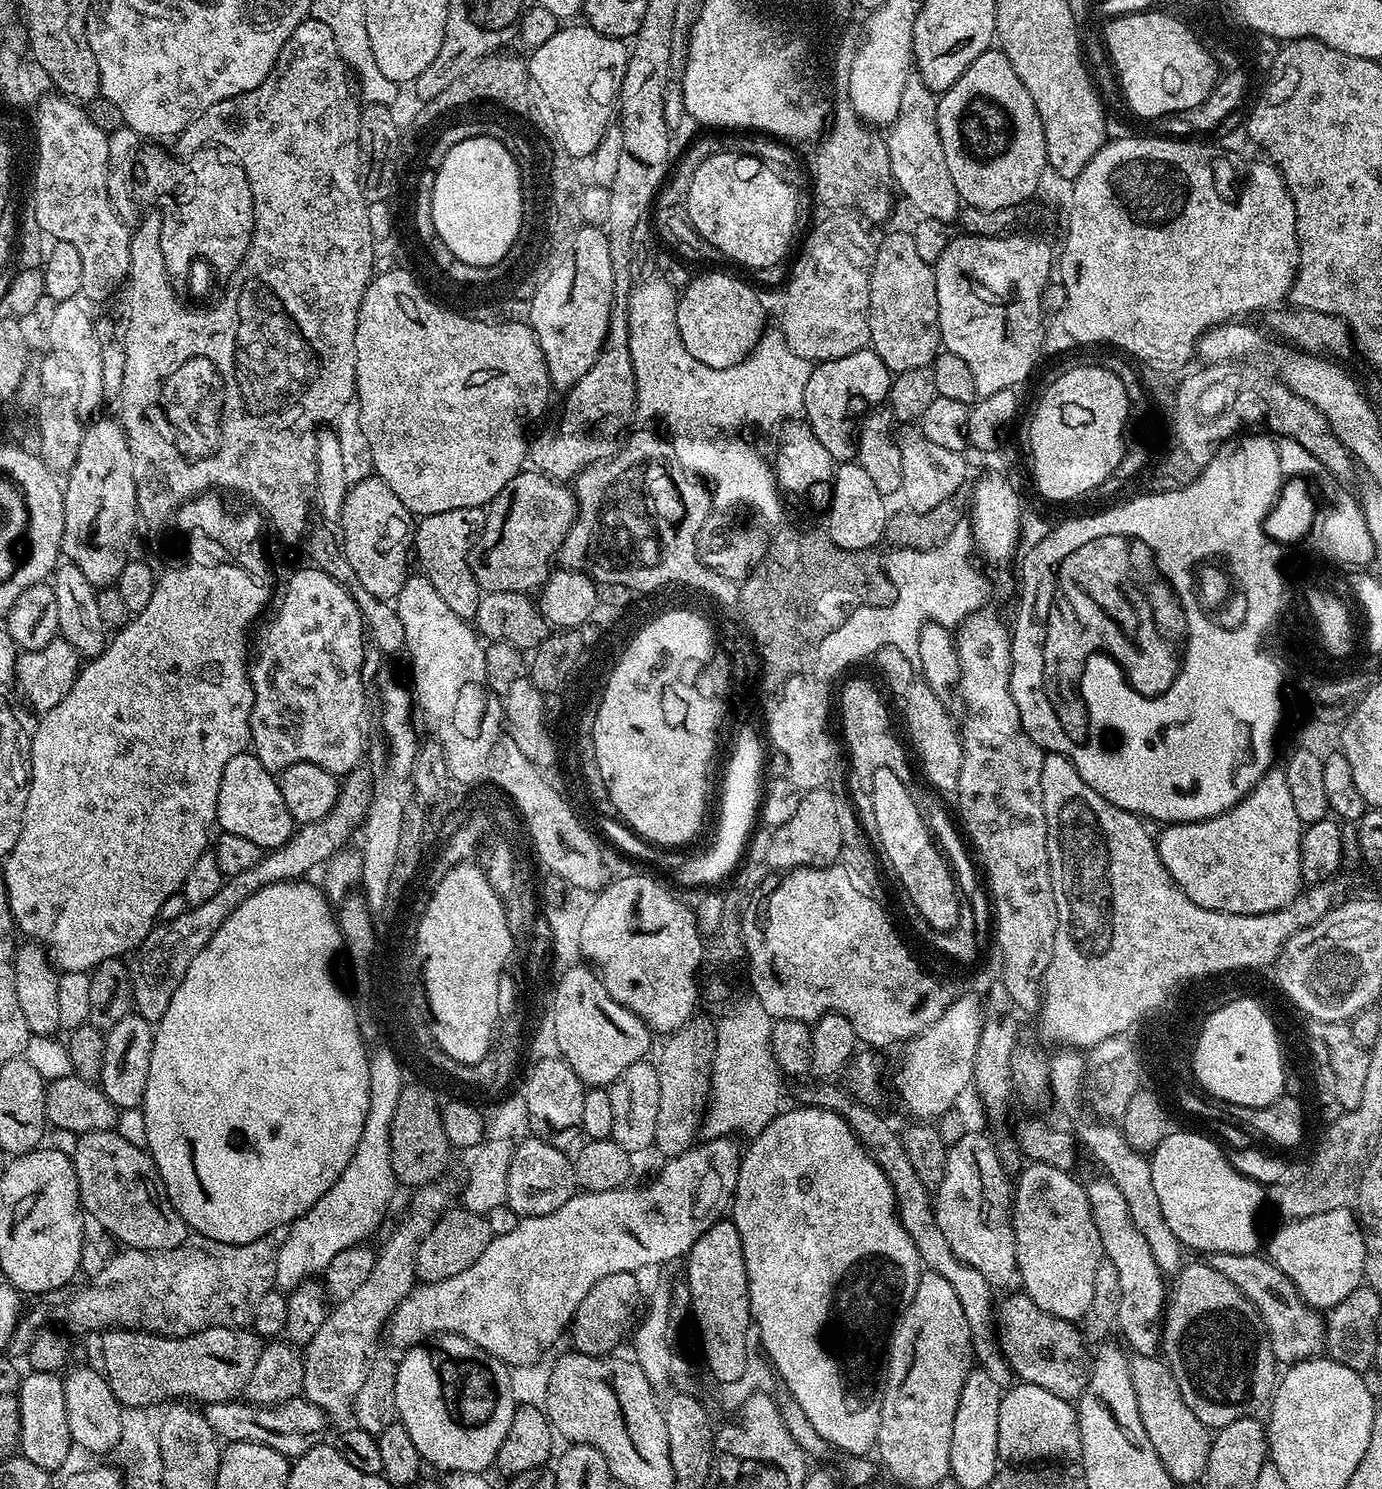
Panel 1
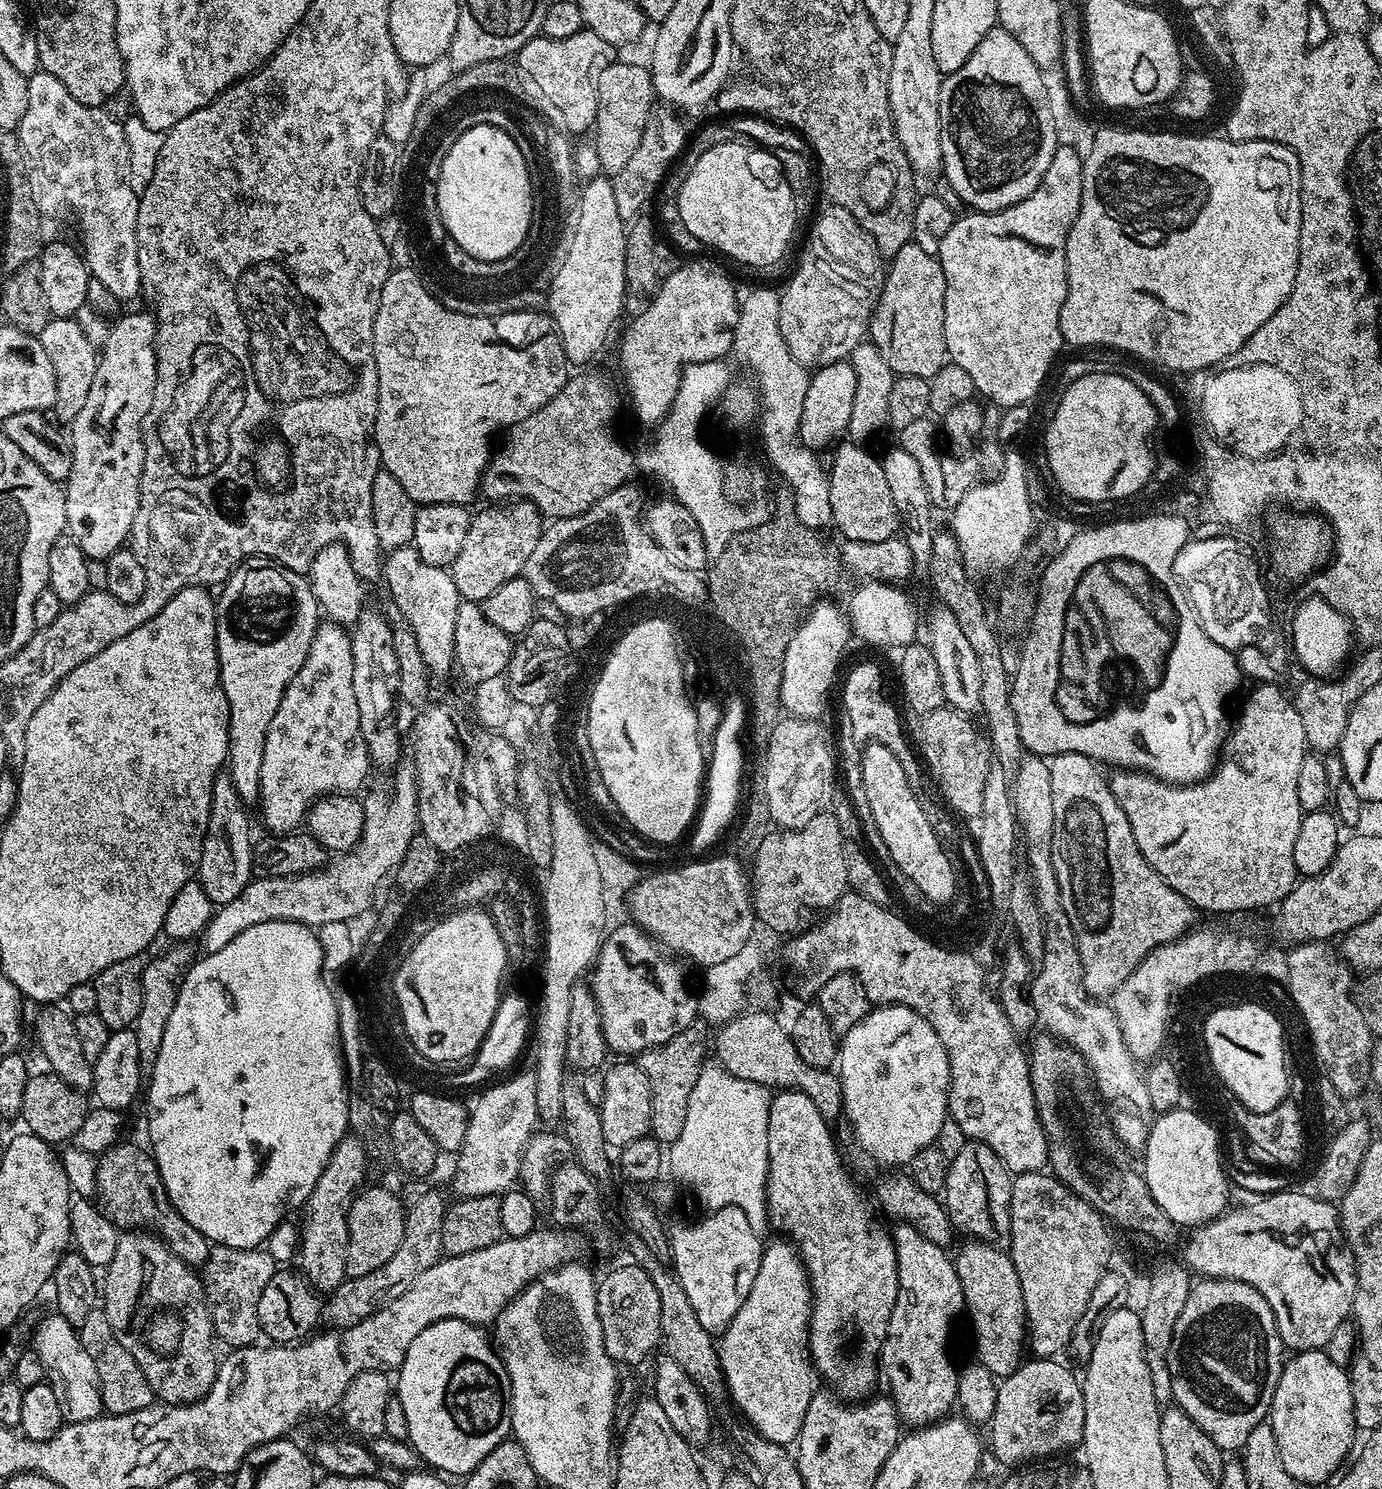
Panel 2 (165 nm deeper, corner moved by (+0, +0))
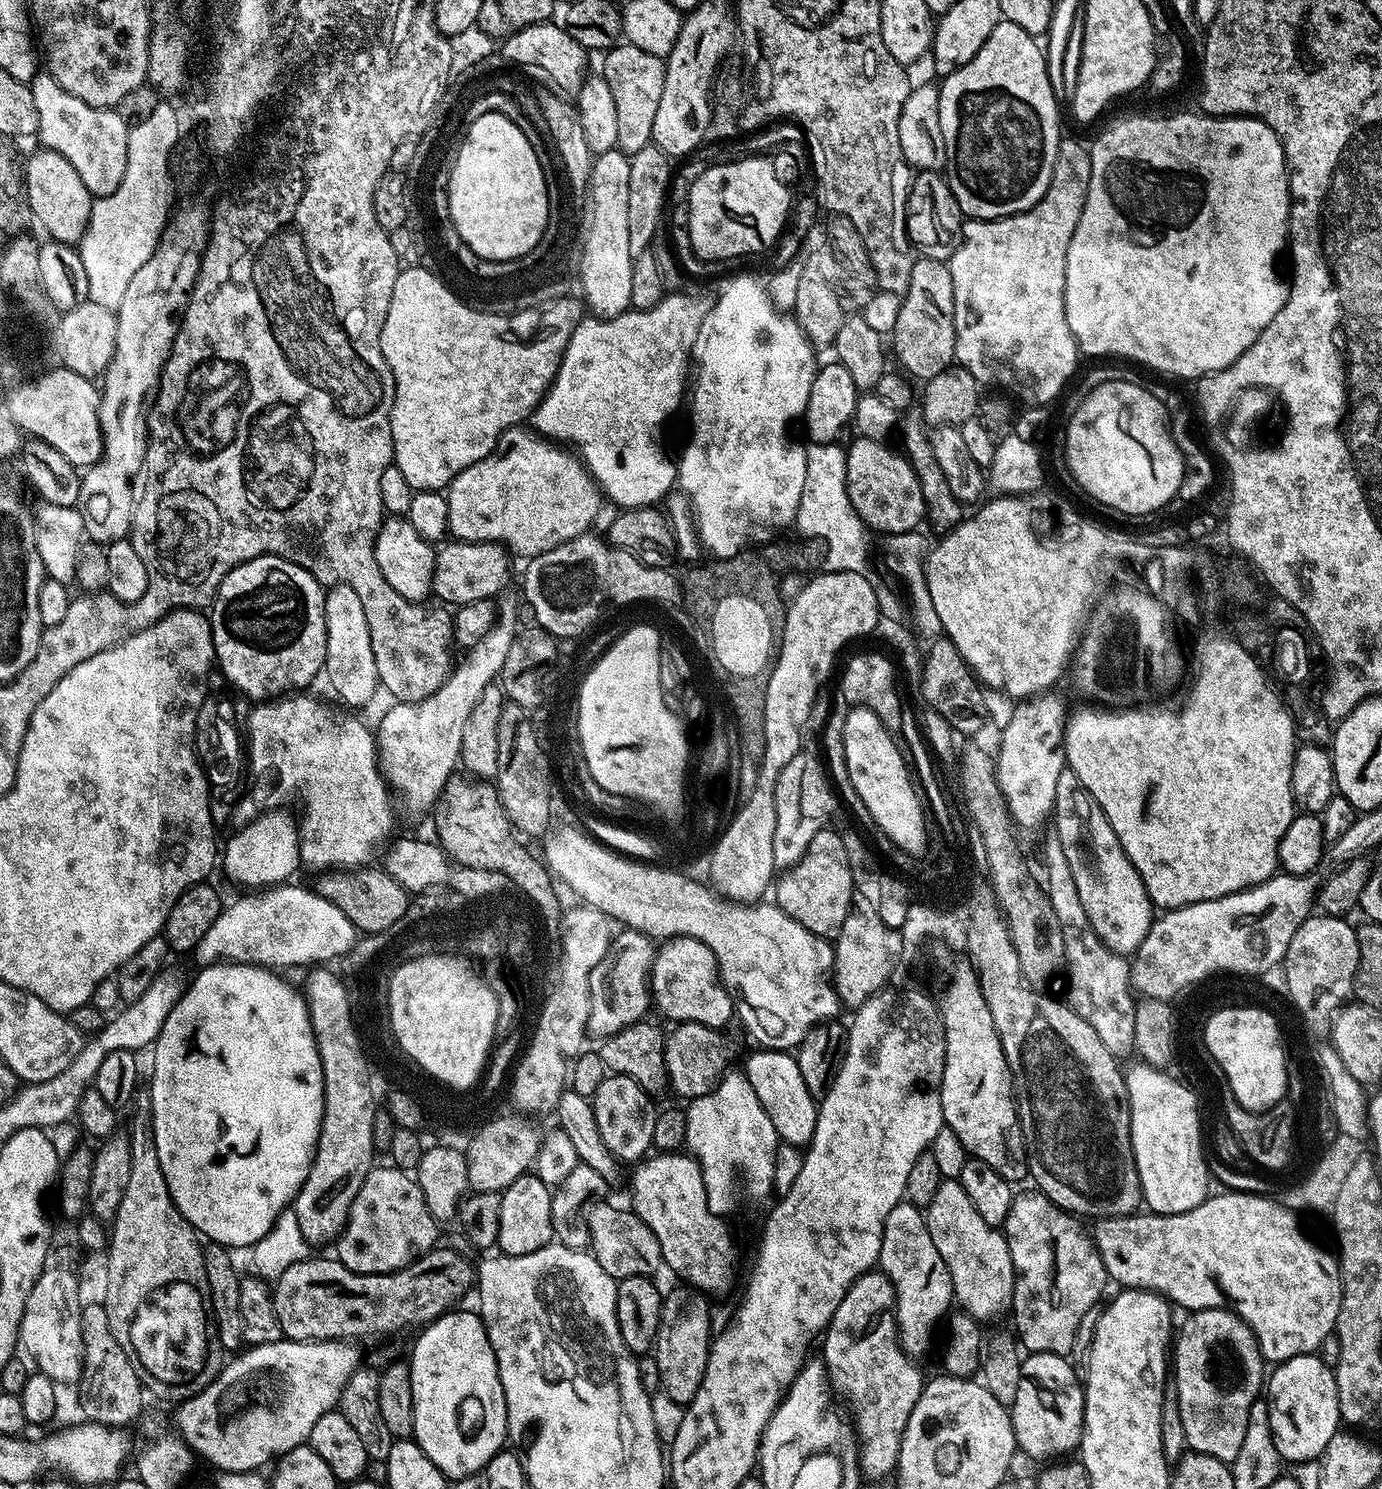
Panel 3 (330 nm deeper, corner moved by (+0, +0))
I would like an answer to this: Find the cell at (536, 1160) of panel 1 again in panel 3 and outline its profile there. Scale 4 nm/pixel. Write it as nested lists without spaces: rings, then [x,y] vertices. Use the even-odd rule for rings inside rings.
[[[608,1202],[597,1203],[587,1213],[592,1239],[590,1251],[602,1266],[602,1270],[606,1270],[606,1274],[610,1274],[618,1282],[631,1276],[655,1277],[655,1272],[664,1264],[658,1238],[654,1238],[654,1234],[648,1231],[648,1227],[636,1217],[635,1212],[627,1207],[615,1208],[612,1204],[604,1203]]]

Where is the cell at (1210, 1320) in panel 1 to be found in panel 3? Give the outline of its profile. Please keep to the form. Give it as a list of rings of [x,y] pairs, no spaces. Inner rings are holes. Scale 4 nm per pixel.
[[[1203,1308],[1197,1312],[1188,1312],[1185,1315],[1184,1325],[1179,1325],[1178,1331],[1174,1336],[1174,1349],[1176,1348],[1176,1360],[1174,1356],[1174,1387],[1176,1389],[1178,1410],[1181,1411],[1182,1425],[1186,1434],[1187,1447],[1193,1452],[1201,1452],[1210,1458],[1218,1458],[1222,1463],[1231,1465],[1234,1458],[1238,1458],[1238,1449],[1242,1446],[1242,1437],[1246,1435],[1246,1422],[1250,1414],[1250,1406],[1261,1395],[1262,1389],[1266,1384],[1266,1361],[1263,1354],[1260,1353],[1260,1343],[1252,1333],[1252,1327],[1249,1326],[1241,1316],[1227,1308]]]

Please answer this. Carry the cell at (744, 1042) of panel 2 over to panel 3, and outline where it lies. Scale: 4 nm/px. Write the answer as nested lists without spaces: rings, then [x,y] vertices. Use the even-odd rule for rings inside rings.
[[[681,1021],[673,1028],[672,1032],[667,1033],[664,1043],[669,1087],[685,1100],[704,1097],[716,1088],[720,1077],[729,1069],[728,1064],[736,1052],[736,1046],[721,1029],[702,1026],[701,1023]]]

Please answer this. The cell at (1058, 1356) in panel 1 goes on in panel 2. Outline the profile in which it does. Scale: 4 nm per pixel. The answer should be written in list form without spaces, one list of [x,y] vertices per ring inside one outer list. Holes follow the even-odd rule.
[[[968,1240],[954,1256],[956,1273],[963,1290],[963,1300],[966,1318],[970,1320],[974,1336],[975,1359],[990,1370],[998,1380],[1003,1380],[1014,1373],[1024,1360],[1022,1350],[1026,1348],[1027,1320],[1025,1318],[1025,1303],[1022,1302],[1021,1282],[1018,1272],[1014,1269],[1011,1255],[992,1244]]]

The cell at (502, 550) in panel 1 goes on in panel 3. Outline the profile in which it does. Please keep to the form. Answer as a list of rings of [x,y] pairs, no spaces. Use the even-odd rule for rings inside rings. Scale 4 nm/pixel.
[[[453,539],[452,544],[448,543],[441,543],[436,554],[432,579],[435,599],[440,599],[437,601],[448,606],[459,606],[499,597],[501,595],[499,592],[507,586],[508,579],[512,576],[512,568],[508,565],[508,559],[510,559],[508,549],[502,544],[492,542]]]

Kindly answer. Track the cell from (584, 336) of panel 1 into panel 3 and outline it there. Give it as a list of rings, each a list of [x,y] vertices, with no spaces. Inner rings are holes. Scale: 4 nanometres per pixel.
[[[617,147],[599,153],[592,161],[588,192],[594,222],[581,255],[582,276],[578,288],[584,291],[583,303],[593,317],[620,316],[632,308],[630,278],[634,258],[630,254],[630,230],[626,219],[630,207],[629,153],[621,152]]]

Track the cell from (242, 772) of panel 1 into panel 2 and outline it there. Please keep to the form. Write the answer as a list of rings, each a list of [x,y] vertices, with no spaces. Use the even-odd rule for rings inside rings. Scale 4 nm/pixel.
[[[275,562],[236,565],[219,592],[216,649],[222,690],[230,706],[226,773],[233,780],[238,797],[252,806],[260,798],[266,730],[270,730],[282,694],[286,694],[288,684],[302,670],[306,654],[310,654],[310,642],[314,642],[314,634],[322,623],[322,613],[307,575]]]

